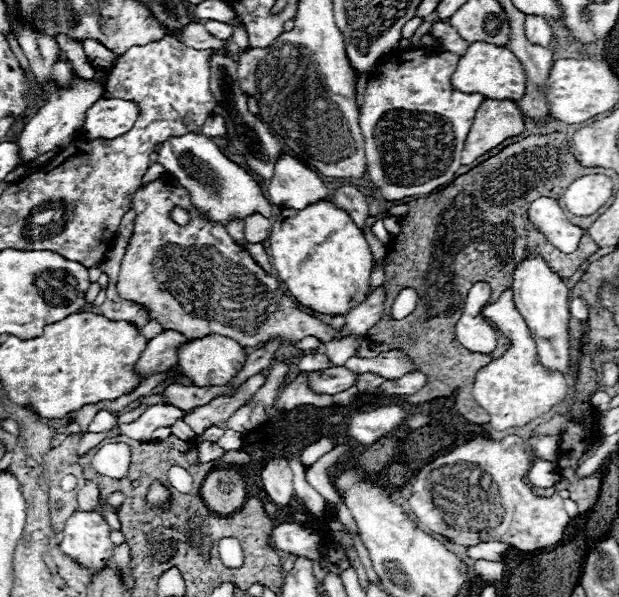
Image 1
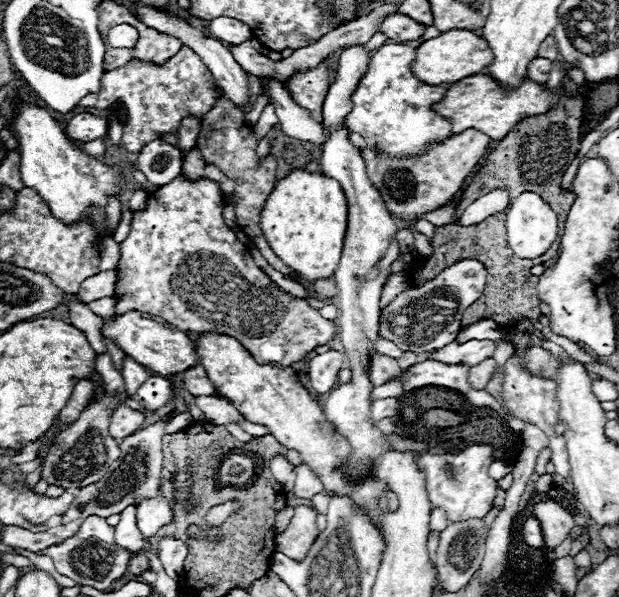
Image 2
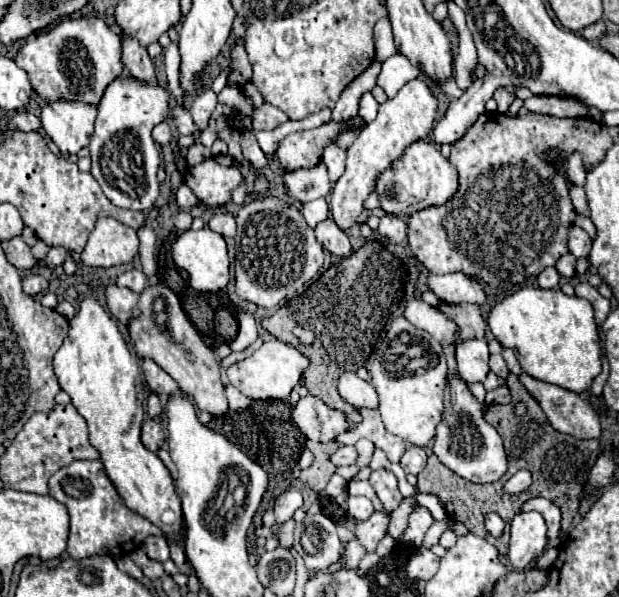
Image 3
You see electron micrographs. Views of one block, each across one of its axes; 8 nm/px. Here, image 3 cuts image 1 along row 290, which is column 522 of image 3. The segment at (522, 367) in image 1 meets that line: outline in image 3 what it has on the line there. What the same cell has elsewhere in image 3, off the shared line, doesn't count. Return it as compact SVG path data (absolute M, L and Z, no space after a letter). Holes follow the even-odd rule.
M540 496L528 498L528 500L522 504L520 510L522 510L522 512L526 512L526 510L536 510L536 512L540 512L540 514L544 516L544 520L546 520L546 526L548 526L548 540L558 538L558 532L560 532L560 510L558 510L550 500L540 498Z

